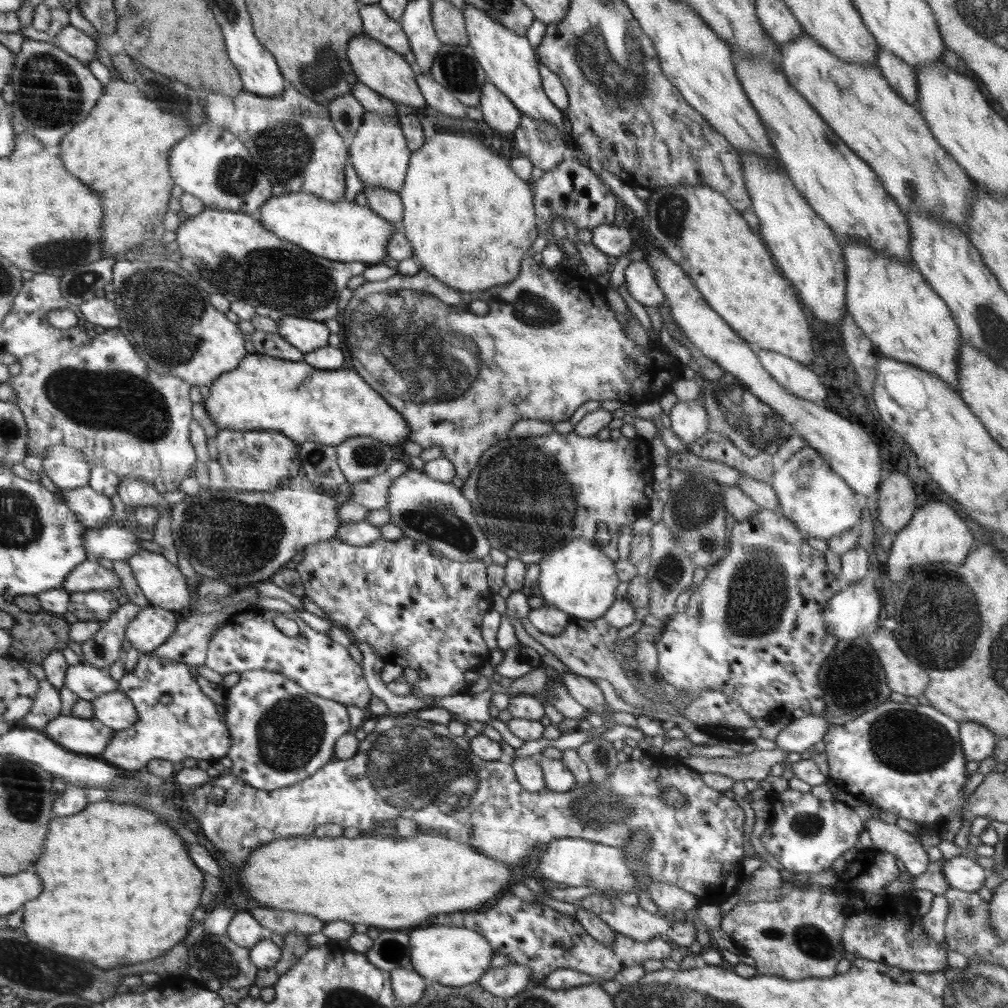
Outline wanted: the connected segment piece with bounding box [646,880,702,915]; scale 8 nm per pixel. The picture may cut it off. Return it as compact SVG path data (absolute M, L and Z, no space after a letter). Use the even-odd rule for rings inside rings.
M650 880L650 883L646 884L646 890L649 898L657 904L663 914L670 915L676 909L689 914L696 906L700 907L702 904L691 893L670 884Z

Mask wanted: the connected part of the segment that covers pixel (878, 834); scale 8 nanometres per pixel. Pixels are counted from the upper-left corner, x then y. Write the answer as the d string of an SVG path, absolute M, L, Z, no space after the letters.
M868 818L866 828L872 839L872 850L888 852L904 862L912 878L925 875L931 863L926 847L923 847L914 834L903 832L894 824L881 819Z

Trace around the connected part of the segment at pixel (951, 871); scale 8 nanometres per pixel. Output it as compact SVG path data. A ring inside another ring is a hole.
M964 856L947 860L942 867L942 873L950 887L968 893L979 891L990 875L990 872L974 859Z

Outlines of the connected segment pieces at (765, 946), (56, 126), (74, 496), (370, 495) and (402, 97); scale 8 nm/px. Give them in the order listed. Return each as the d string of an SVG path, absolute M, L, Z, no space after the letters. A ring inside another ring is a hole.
M814 885L811 888L805 888L803 890L796 888L788 895L786 895L785 897L781 897L777 901L769 902L765 899L758 902L739 902L737 905L734 905L728 913L723 915L723 917L721 918L720 927L724 932L727 932L732 937L732 940L734 940L735 943L740 944L740 946L744 946L747 956L750 956L754 959L754 964L756 964L755 969L757 970L757 972L760 972L760 974L766 974L766 976L780 976L788 980L826 978L833 977L837 974L836 966L844 958L845 949L843 948L842 931L846 919L845 910L845 907L840 903L834 892L831 892L827 888L822 888Z
M34 34L25 37L20 52L15 55L11 83L14 88L11 108L18 111L26 133L39 138L43 144L60 144L103 96L102 84L82 62L66 54L52 40Z
M90 485L71 489L61 489L60 496L75 513L88 524L88 529L103 527L110 523L113 504L109 496L96 492Z
M397 458L383 475L376 476L367 483L350 484L350 501L365 506L370 511L384 509L388 502L388 487L391 487L392 482L398 480L404 472L411 469L408 465L410 464Z
M360 34L348 43L347 56L350 58L351 67L358 77L358 82L375 90L384 98L414 108L424 108L427 105L426 98L422 98L421 90L418 90L419 84L416 84L417 78L412 72L411 64L395 49L388 48L378 40L372 40L366 34Z

